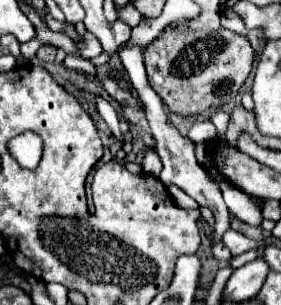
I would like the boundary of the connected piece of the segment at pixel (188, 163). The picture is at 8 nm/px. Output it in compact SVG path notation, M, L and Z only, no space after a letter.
M125 46L125 48L121 48L121 50L119 50L119 56L121 56L121 62L123 62L123 66L125 66L125 70L127 70L127 76L129 76L129 82L131 82L131 88L135 90L135 94L137 94L137 100L139 100L139 104L141 104L141 108L143 108L143 112L145 112L145 118L147 118L147 122L149 122L149 128L151 128L151 134L153 134L153 138L155 138L155 142L157 142L157 146L155 146L155 150L157 150L157 154L159 154L159 158L161 158L161 162L163 162L163 170L161 170L161 174L159 174L159 180L161 180L161 182L163 182L165 186L177 186L177 188L181 188L181 190L183 190L185 194L189 194L189 196L191 196L191 198L193 198L193 200L195 200L197 204L201 204L201 206L207 206L207 208L211 208L211 210L213 210L213 214L215 214L215 227L214 227L214 235L213 235L214 239L211 245L211 247L213 247L214 240L215 241L221 240L223 236L223 232L225 232L225 230L229 230L229 210L227 210L227 206L223 204L223 198L221 198L221 192L217 190L217 186L215 186L215 182L213 182L213 180L211 180L211 178L207 176L207 172L205 172L205 170L201 168L201 164L197 162L197 158L195 158L195 146L193 146L193 142L191 142L189 138L185 138L185 136L181 136L181 134L177 132L177 128L173 128L173 126L171 126L171 122L169 122L169 116L167 116L167 114L163 112L163 100L161 100L161 98L157 96L157 92L155 92L155 90L153 90L153 88L149 86L149 80L147 80L147 74L145 74L145 64L143 64L143 48L141 48L141 46Z

